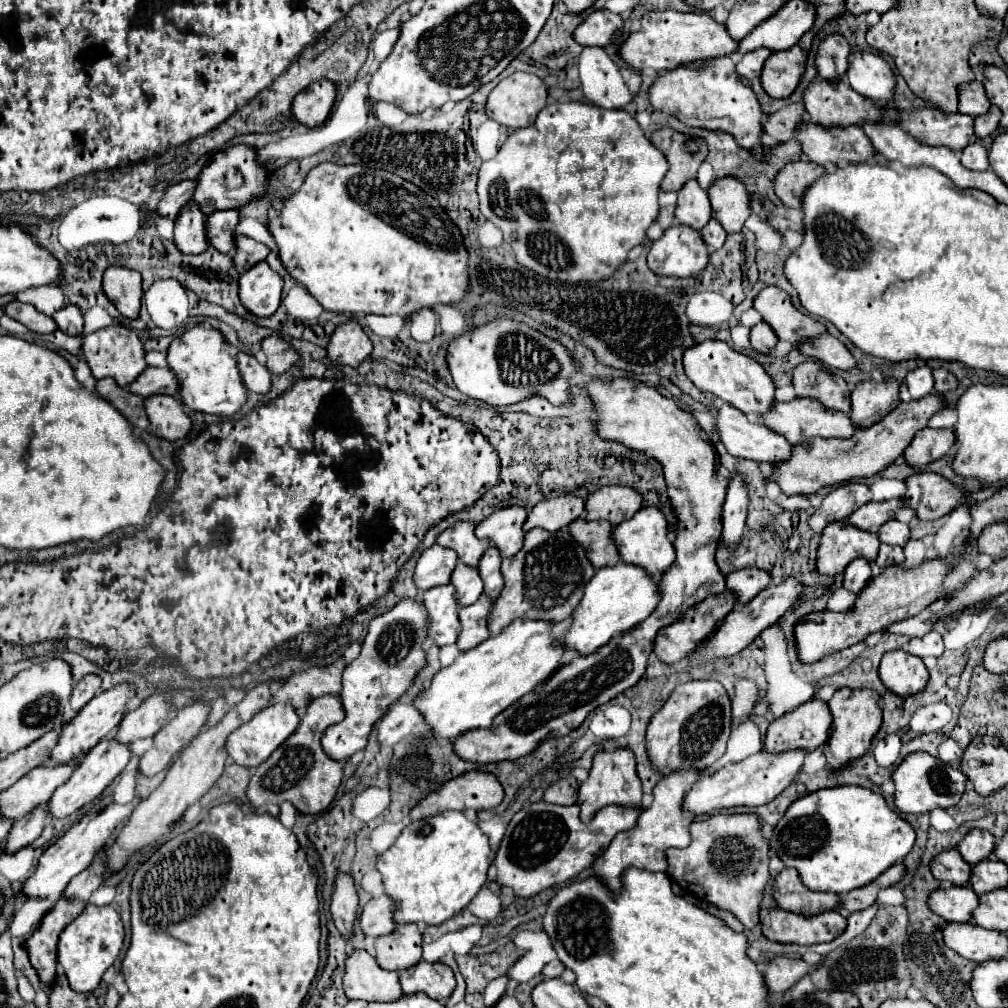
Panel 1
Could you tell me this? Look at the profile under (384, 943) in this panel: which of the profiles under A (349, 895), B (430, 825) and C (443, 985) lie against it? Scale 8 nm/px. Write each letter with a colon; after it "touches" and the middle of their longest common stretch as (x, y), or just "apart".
A: apart
B: touches (409, 922)
C: touches (410, 966)

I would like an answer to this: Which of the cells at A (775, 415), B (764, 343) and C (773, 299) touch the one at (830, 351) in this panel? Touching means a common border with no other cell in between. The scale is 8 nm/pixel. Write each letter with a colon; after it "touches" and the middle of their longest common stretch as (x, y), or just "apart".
A: apart
B: apart
C: touches (810, 339)

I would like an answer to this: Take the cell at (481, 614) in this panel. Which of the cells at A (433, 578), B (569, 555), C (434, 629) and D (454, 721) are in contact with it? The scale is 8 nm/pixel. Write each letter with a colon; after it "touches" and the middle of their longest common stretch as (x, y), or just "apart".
A: apart
B: touches (488, 619)
C: touches (459, 625)
D: touches (476, 645)

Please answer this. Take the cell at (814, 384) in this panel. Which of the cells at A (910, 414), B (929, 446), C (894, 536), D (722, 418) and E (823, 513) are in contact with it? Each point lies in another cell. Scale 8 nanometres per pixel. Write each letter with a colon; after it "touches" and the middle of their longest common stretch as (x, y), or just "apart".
A: apart
B: apart
C: apart
D: apart
E: apart

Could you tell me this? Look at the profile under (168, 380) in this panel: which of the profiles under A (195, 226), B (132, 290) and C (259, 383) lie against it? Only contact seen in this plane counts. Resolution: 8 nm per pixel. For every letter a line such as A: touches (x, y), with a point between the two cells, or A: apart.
A: apart
B: apart
C: apart

